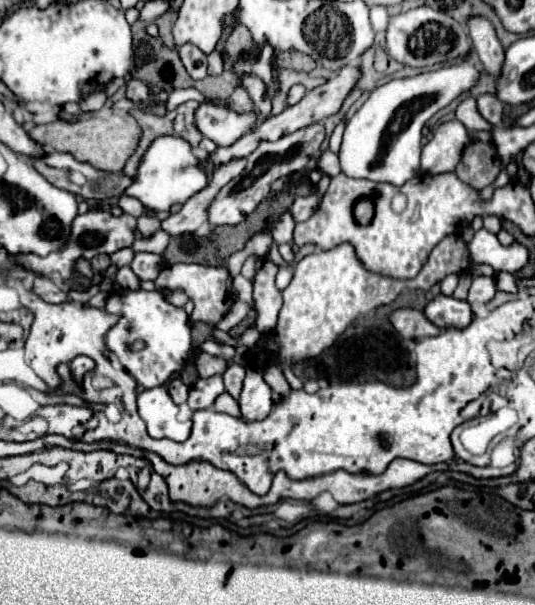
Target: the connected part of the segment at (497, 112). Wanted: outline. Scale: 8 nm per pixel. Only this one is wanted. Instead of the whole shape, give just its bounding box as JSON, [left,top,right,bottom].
[477,94,503,124]

